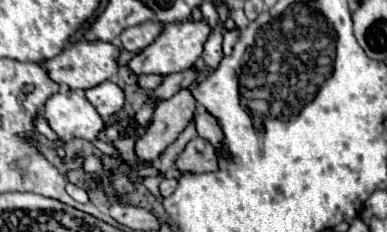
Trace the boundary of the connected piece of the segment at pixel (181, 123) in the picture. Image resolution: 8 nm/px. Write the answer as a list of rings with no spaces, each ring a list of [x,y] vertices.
[[[177,91],[177,95],[161,101],[153,113],[153,121],[147,133],[135,143],[135,153],[141,161],[157,161],[167,145],[171,145],[179,133],[193,119],[197,101],[191,91]]]

